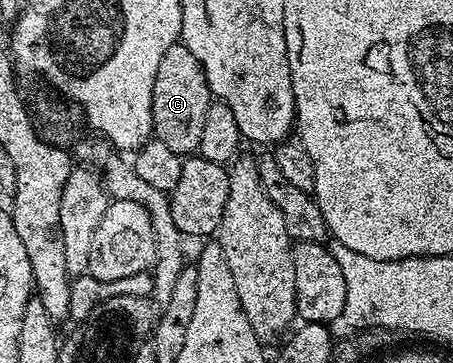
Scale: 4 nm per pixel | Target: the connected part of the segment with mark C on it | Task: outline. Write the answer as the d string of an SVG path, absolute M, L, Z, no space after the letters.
M180 42L167 48L159 60L159 69L155 71L155 88L151 92L152 137L162 141L171 152L180 156L192 155L199 148L210 101L207 76L191 50Z

